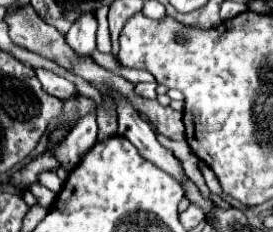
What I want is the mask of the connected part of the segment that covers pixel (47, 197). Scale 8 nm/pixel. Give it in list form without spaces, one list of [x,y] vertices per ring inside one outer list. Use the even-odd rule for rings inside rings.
[[[35,182],[35,186],[29,186],[29,192],[35,196],[37,204],[41,204],[45,208],[49,208],[53,204],[53,200],[55,200],[55,192],[51,192],[49,188],[45,188],[45,186],[37,184],[37,182]]]

